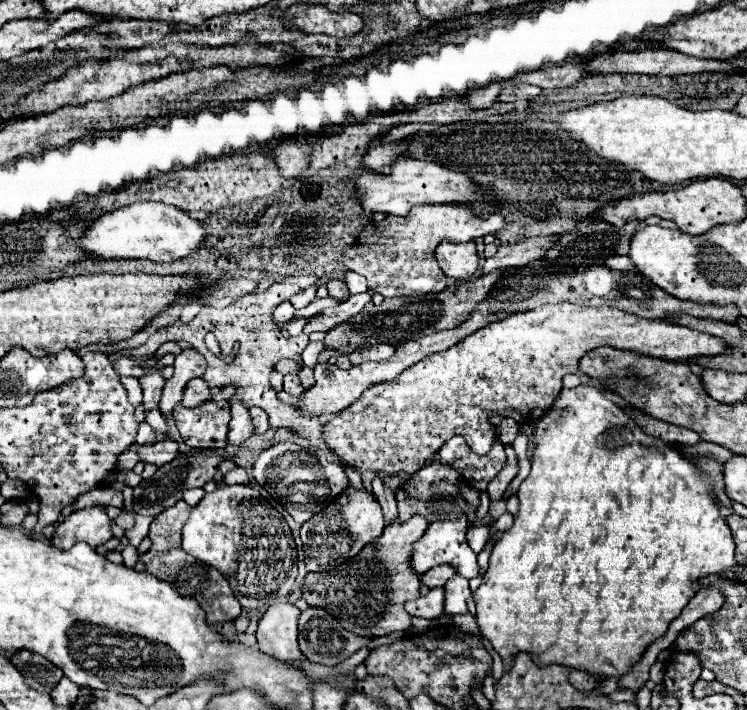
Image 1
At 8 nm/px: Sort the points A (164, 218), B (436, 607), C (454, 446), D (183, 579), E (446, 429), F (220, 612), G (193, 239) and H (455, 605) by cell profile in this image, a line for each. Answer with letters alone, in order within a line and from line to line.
A G
B
C
D F
E
H

